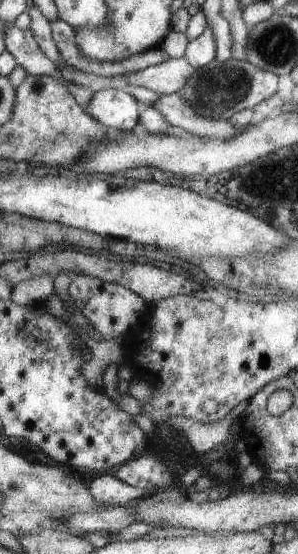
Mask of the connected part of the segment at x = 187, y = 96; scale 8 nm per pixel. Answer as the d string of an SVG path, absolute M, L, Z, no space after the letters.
M230 58L223 62L214 59L195 69L176 93L184 101L188 101L198 111L198 115L222 121L228 120L242 109L254 107L264 99L268 99L271 95L276 94L277 87L277 75L258 69L251 63Z

